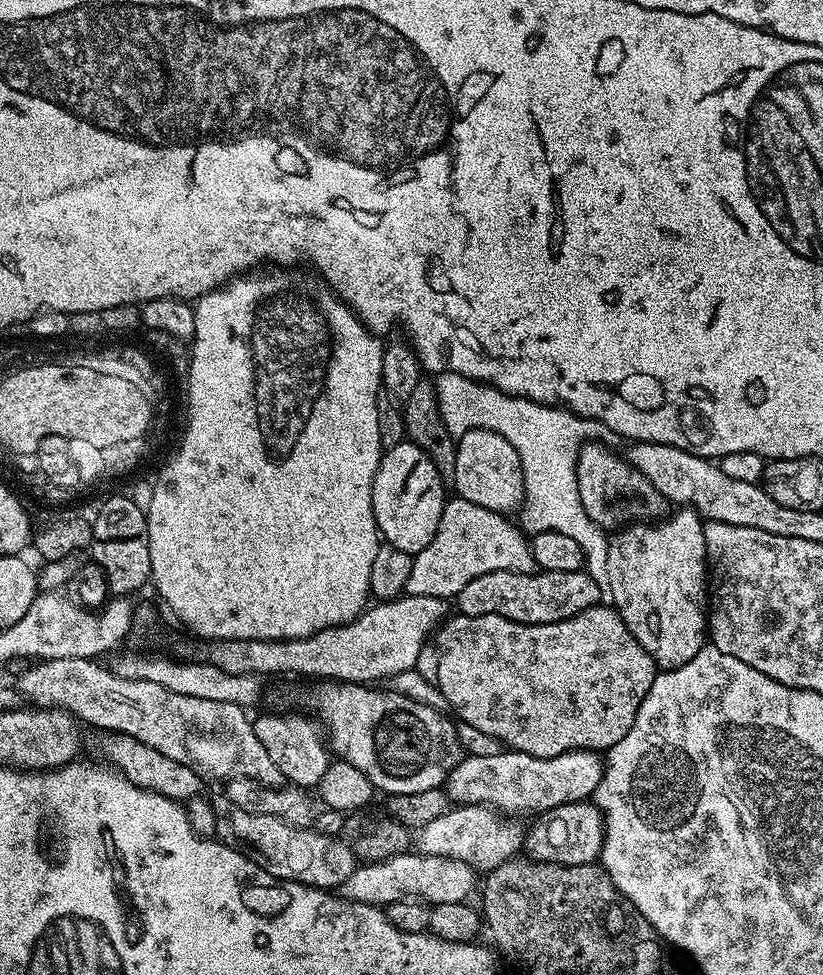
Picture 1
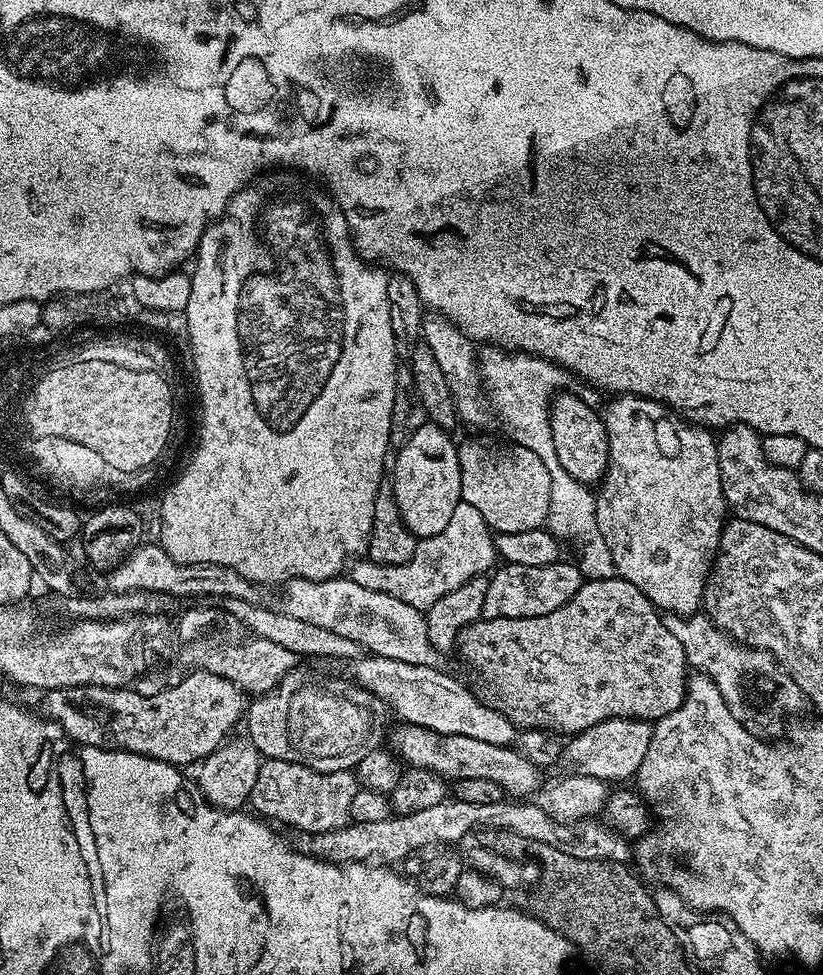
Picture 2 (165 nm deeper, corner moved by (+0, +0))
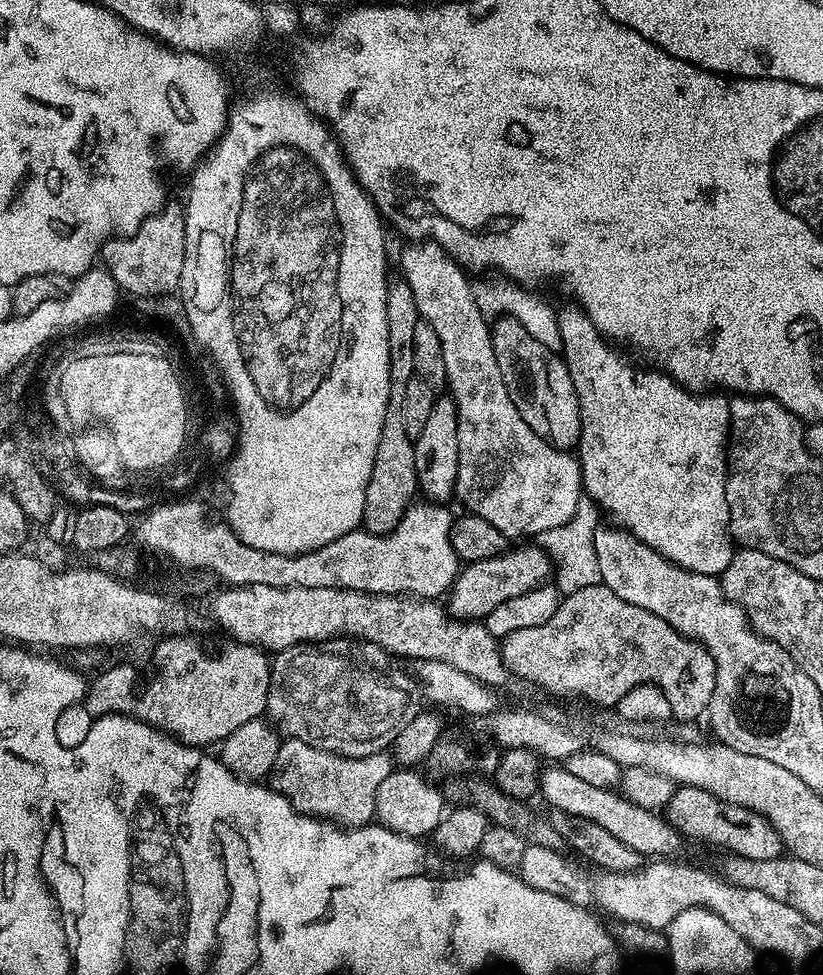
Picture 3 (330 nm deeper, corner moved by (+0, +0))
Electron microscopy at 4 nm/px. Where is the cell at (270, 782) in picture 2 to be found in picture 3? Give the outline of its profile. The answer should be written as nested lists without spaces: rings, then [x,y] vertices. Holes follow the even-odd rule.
[[[288,738],[281,743],[274,758],[270,786],[306,816],[327,818],[346,828],[361,828],[363,824],[373,823],[378,786],[382,786],[393,770],[394,760],[387,751],[368,757],[344,757]]]

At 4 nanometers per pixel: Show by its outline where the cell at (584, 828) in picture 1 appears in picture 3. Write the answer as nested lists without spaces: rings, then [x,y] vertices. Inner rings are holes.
[[[681,784],[666,805],[666,819],[681,837],[701,840],[704,844],[717,844],[728,848],[729,853],[754,858],[755,860],[779,860],[782,841],[776,829],[758,812],[752,812],[741,804],[718,798],[701,788]]]

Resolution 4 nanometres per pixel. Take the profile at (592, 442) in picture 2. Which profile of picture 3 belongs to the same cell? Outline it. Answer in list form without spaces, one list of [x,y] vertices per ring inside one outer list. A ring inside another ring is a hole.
[[[497,320],[500,321],[494,324],[492,337],[496,365],[526,426],[530,426],[530,430],[534,430],[534,434],[538,434],[538,438],[545,440],[552,448],[575,449],[580,442],[580,407],[574,382],[570,382],[568,367],[557,353],[532,340],[517,320]],[[516,372],[524,372],[524,377],[516,376]]]

